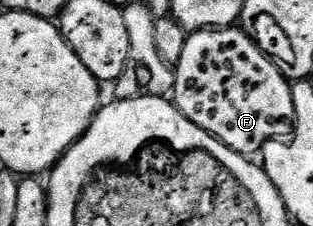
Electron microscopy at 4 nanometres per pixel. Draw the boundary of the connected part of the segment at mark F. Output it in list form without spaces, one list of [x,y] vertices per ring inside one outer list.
[[[230,27],[228,29],[198,29],[189,33],[187,47],[183,47],[183,55],[175,67],[175,87],[171,94],[171,100],[173,104],[177,106],[180,113],[187,115],[187,119],[191,119],[191,123],[195,123],[195,127],[203,127],[203,131],[207,131],[207,135],[219,139],[227,147],[231,147],[231,151],[235,151],[239,155],[250,159],[256,158],[258,154],[260,154],[261,148],[267,143],[288,138],[290,134],[292,134],[293,124],[295,123],[293,85],[282,75],[274,61],[257,46],[256,41],[240,27]]]

